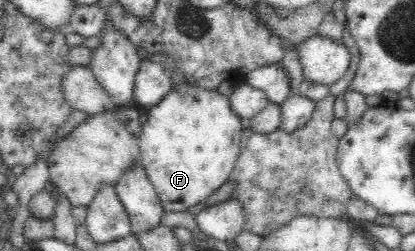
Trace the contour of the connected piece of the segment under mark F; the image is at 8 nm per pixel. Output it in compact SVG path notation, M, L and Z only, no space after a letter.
M172 81L169 92L148 111L137 138L142 166L166 211L186 211L227 180L240 153L243 129L227 95L215 88Z

